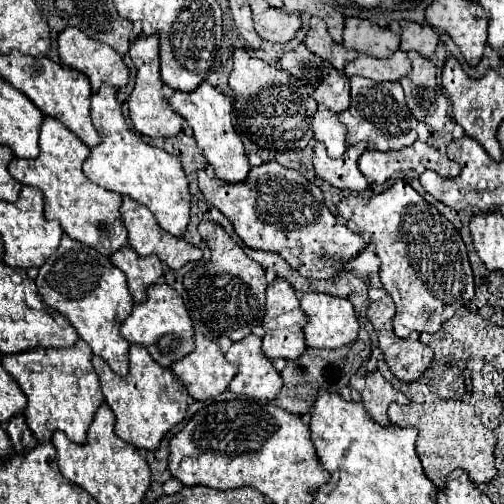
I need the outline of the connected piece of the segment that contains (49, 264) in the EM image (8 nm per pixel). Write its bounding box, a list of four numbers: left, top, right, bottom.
[35,233,133,375]

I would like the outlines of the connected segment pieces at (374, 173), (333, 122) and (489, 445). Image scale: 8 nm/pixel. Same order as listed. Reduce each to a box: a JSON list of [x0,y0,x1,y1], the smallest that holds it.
[[359,151,401,185],[313,109,345,155],[389,399,495,487]]

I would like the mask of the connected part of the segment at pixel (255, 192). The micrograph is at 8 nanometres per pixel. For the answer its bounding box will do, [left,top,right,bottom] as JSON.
[197,161,359,279]

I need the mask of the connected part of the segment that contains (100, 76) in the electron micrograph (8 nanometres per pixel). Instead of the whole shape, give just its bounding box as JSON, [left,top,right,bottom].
[57,27,129,91]

